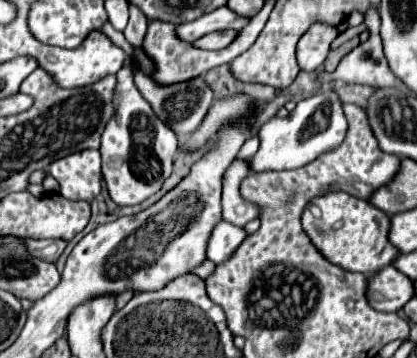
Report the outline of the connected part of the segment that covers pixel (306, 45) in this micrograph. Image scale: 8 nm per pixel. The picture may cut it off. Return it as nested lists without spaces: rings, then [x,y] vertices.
[[[319,21],[311,25],[311,29],[307,29],[307,33],[297,43],[297,61],[301,71],[311,73],[325,61],[329,45],[337,37],[337,33],[339,31],[335,27],[323,25]]]

